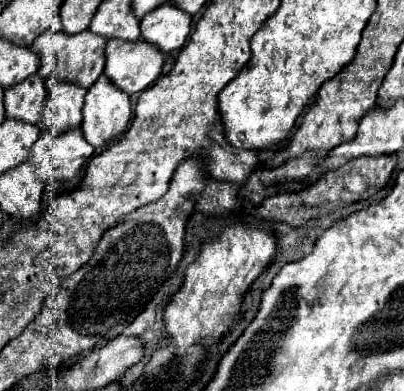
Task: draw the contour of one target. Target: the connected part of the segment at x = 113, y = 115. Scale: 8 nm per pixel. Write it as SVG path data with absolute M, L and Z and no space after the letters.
M101 74L101 78L89 88L89 94L85 96L81 124L85 140L95 148L103 148L125 132L129 120L129 94L121 92L121 88L115 84L109 84L109 78Z

